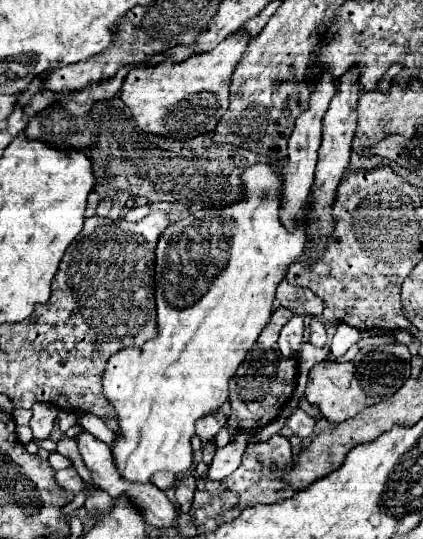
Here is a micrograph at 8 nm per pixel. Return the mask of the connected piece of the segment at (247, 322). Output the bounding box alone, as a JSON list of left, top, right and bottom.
[102,163,312,483]

